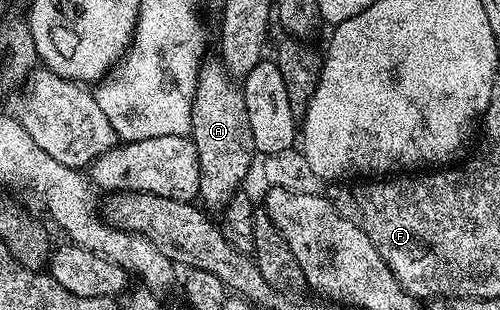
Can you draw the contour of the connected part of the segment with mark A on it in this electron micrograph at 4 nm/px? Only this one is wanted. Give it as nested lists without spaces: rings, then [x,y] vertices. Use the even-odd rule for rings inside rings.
[[[208,59],[201,64],[192,104],[190,136],[200,164],[199,200],[209,210],[223,210],[229,199],[241,192],[243,185],[240,184],[247,179],[252,160],[257,160],[258,154],[254,131],[250,131],[250,115],[246,111],[244,90],[219,59]]]

